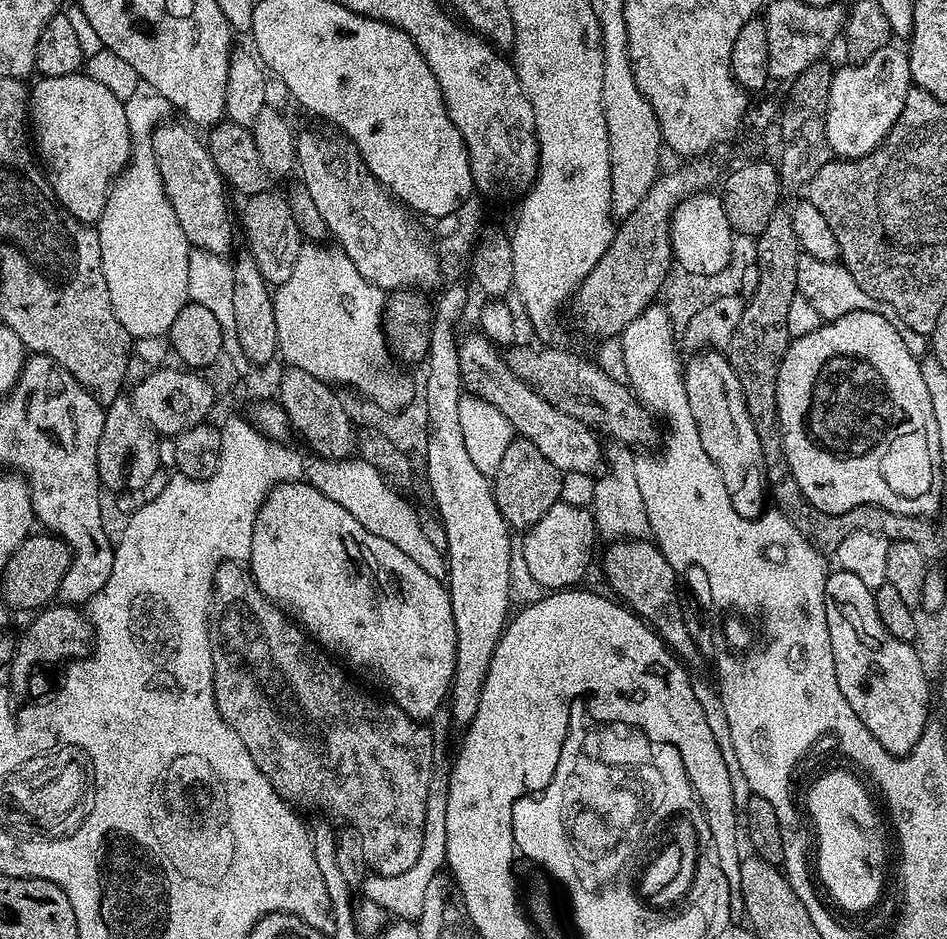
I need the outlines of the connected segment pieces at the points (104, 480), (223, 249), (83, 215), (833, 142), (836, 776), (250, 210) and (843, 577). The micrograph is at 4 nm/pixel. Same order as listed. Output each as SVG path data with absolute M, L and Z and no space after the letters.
M119 398L104 410L102 438L98 438L98 474L100 483L112 492L139 493L154 475L154 470L162 467L160 444L157 433L135 412L131 399Z
M169 122L161 123L160 127L156 128L152 132L152 149L154 150L154 154L156 155L156 165L158 166L158 170L162 176L162 186L166 190L166 198L170 202L170 206L174 206L174 218L178 218L178 226L182 226L182 234L186 234L186 238L188 239L189 245L192 248L201 248L202 250L206 250L210 254L218 254L222 257L227 257L229 253L233 251L232 248L232 220L234 224L234 216L228 213L228 200L224 197L224 192L226 193L226 185L224 183L224 179L220 177L218 174L218 170L214 166L214 158L210 158L210 154L208 153L208 145L205 143L203 139L200 140L195 136L197 133L193 131L191 127L185 126L183 123L180 124L168 124Z
M83 71L61 76L40 76L37 81L30 88L28 116L34 148L42 161L48 184L52 187L56 200L71 216L84 224L95 225L106 206L108 190L112 187L114 178L124 171L132 157L132 135L126 122L124 101L116 98L110 90L106 90L101 83L85 75Z
M889 46L870 54L861 64L845 65L832 73L826 106L826 138L833 157L857 160L873 152L890 134L914 85L908 53L903 47Z
M836 768L824 773L818 777L812 784L807 796L806 796L806 808L809 816L812 818L812 824L814 826L814 832L816 834L816 860L814 856L814 868L818 870L816 873L817 879L826 888L831 898L844 910L848 912L864 912L870 909L880 898L882 892L882 886L884 884L884 866L886 864L886 846L884 844L884 834L882 832L882 826L878 818L878 814L874 808L874 804L865 788L860 782L861 777L854 773L852 774L848 770L842 768Z
M269 190L262 194L254 194L243 201L244 209L238 212L238 220L244 223L244 236L248 239L247 251L252 253L254 262L258 262L258 270L262 270L262 278L269 286L284 284L293 273L294 262L298 262L298 254L302 247L302 235L295 225L290 206L283 195Z
M829 571L824 601L838 690L850 702L850 710L862 718L862 726L882 742L885 750L895 756L908 755L930 723L928 676L919 654L909 641L894 638L882 626L878 606L874 606L873 589L867 588L855 574Z

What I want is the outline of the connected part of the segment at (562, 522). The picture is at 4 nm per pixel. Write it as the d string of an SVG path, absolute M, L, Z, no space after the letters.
M566 503L555 504L538 518L533 528L523 533L524 568L528 576L544 590L568 590L588 572L588 563L592 560L592 547L598 541L596 520L587 507L569 506Z

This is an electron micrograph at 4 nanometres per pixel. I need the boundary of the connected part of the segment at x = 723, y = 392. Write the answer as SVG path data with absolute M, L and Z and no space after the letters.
M701 350L693 355L692 361L687 361L684 371L686 398L690 402L690 414L694 414L694 422L698 426L698 438L702 438L702 450L718 466L718 474L722 474L722 486L726 486L726 494L742 514L742 518L756 519L765 511L766 477L764 474L764 455L762 442L758 442L758 430L754 430L754 422L750 422L750 410L746 410L746 398L742 394L742 386L738 382L738 374L730 366L727 355L720 350Z

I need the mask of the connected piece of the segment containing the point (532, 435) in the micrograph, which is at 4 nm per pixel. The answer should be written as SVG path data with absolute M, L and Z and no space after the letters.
M483 334L468 336L465 340L463 337L459 341L459 352L461 374L467 391L480 395L497 408L509 420L513 429L523 439L534 442L534 446L538 446L544 457L554 462L554 466L558 466L561 472L592 474L601 467L602 444L596 441L597 433L587 424L578 422L578 418L570 418L570 414L562 414L562 410L550 406L546 398L539 396L529 384L522 382L518 374L510 370L507 359L488 337Z

